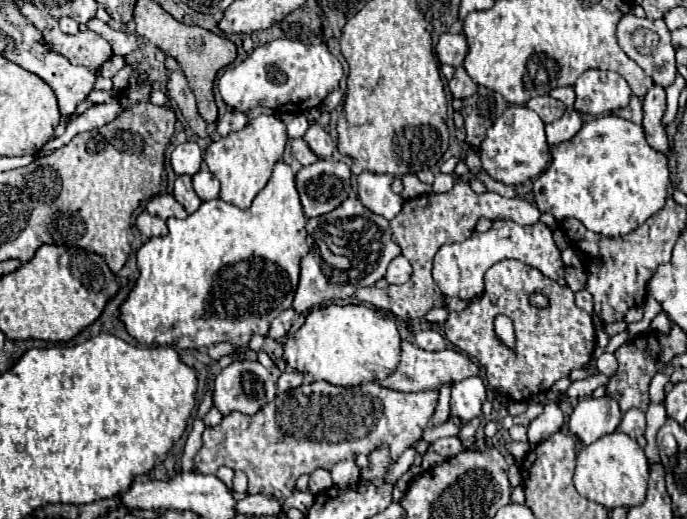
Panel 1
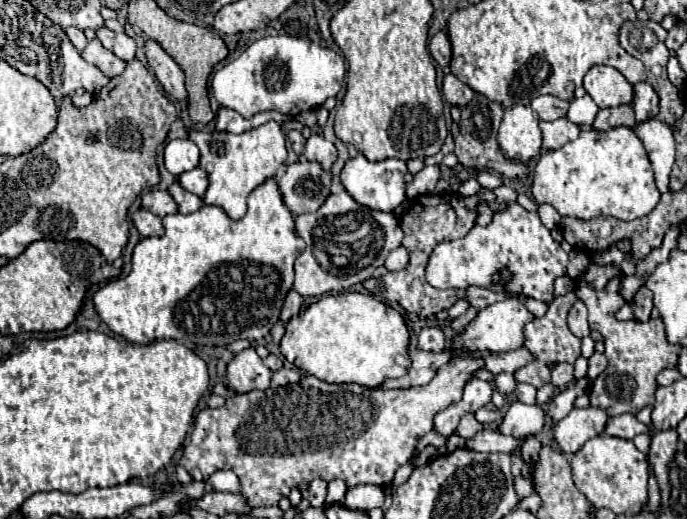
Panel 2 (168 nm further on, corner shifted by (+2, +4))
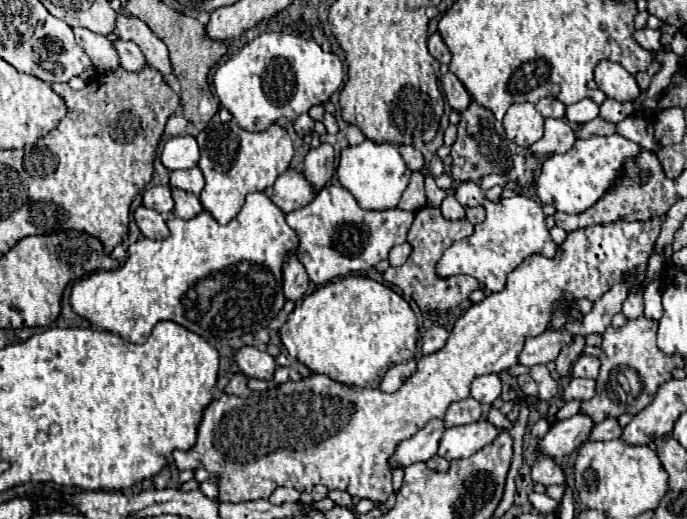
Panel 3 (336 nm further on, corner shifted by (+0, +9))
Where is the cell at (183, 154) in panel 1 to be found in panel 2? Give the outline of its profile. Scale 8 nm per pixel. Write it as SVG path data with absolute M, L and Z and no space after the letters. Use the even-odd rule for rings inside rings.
M188 138L170 140L166 144L164 164L166 164L168 172L172 172L172 174L188 172L188 170L192 170L192 168L198 166L198 160L200 160L200 152L198 152L196 144L190 142Z

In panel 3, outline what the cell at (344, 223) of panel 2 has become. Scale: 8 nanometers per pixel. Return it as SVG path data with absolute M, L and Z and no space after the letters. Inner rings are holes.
M328 185L322 191L316 193L316 197L302 209L292 211L286 215L286 223L296 231L300 245L298 245L298 259L306 267L310 281L322 285L336 277L346 277L354 273L364 273L370 267L374 267L378 261L388 259L388 253L392 247L406 243L408 229L412 227L414 213L402 211L402 209L388 209L388 211L364 211L358 207L356 199L350 191L346 191L342 185Z

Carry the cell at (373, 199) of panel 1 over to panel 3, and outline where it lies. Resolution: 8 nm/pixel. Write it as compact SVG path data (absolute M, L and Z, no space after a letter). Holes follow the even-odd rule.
M366 139L356 147L346 147L340 155L340 163L336 169L338 181L344 189L348 189L358 205L366 211L386 211L398 207L398 201L404 189L410 183L412 171L406 167L404 159L398 153L398 147L392 143L374 143Z

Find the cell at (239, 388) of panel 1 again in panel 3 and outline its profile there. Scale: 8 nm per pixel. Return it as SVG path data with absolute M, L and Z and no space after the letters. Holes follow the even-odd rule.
M242 347L236 355L236 363L242 373L246 373L248 377L256 377L256 379L270 381L276 371L274 357L270 357L268 353L256 347Z

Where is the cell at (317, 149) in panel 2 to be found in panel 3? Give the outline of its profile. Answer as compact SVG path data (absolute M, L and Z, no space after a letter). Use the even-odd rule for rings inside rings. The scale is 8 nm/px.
M322 143L316 149L310 149L310 153L304 159L304 175L306 175L306 181L316 191L326 187L326 183L334 175L334 149L328 143Z

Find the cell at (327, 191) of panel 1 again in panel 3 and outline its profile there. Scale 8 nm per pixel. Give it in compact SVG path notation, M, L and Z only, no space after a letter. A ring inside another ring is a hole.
M290 169L276 179L276 183L272 185L272 191L270 191L270 199L284 213L306 207L312 201L312 197L314 197L312 185L304 179L302 173L296 173Z

